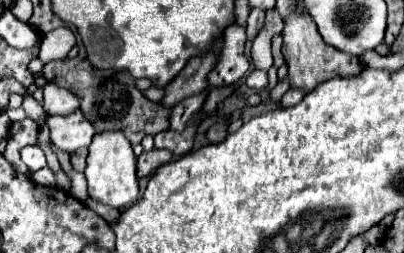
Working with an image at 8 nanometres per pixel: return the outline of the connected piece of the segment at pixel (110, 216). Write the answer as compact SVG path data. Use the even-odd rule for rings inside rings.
M86 200L86 206L90 206L98 216L102 216L106 222L110 222L110 224L114 224L118 218L120 218L120 210L116 210L116 208L110 208L110 206L102 206L102 204L98 204L98 202L94 202L94 200Z

